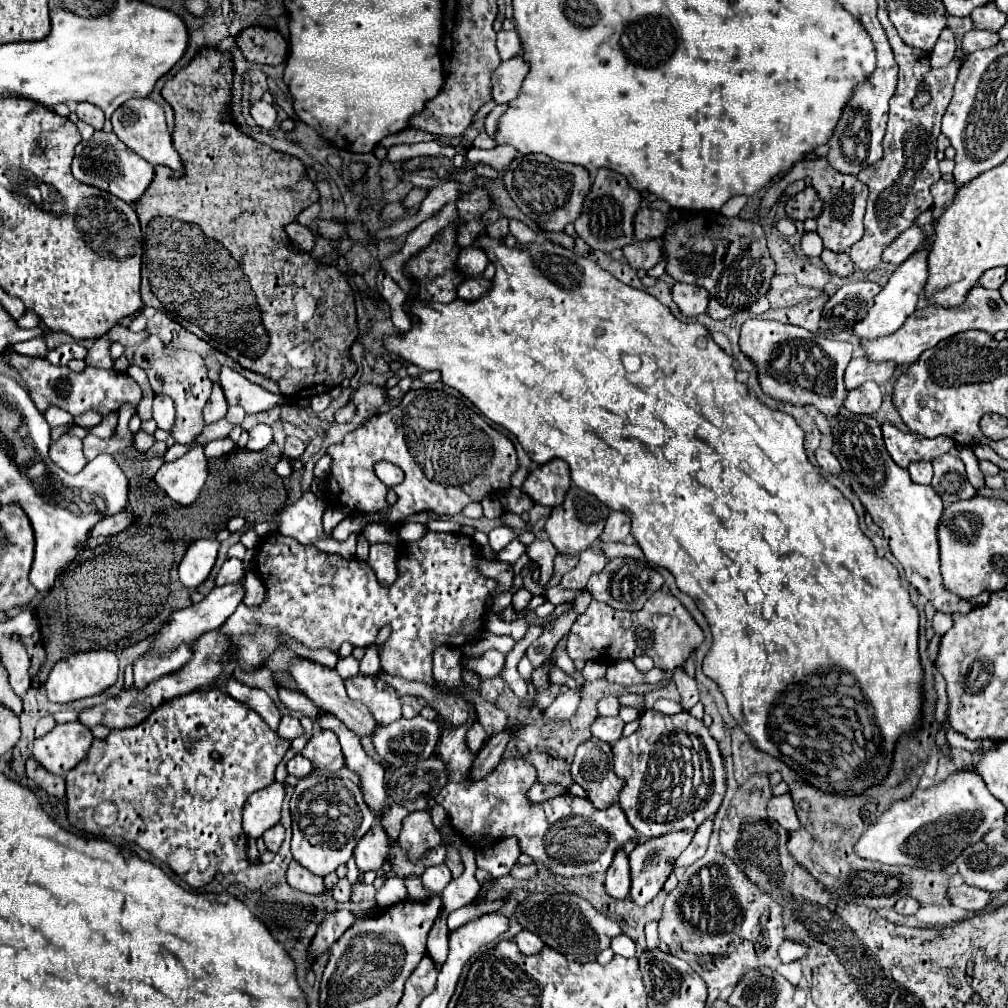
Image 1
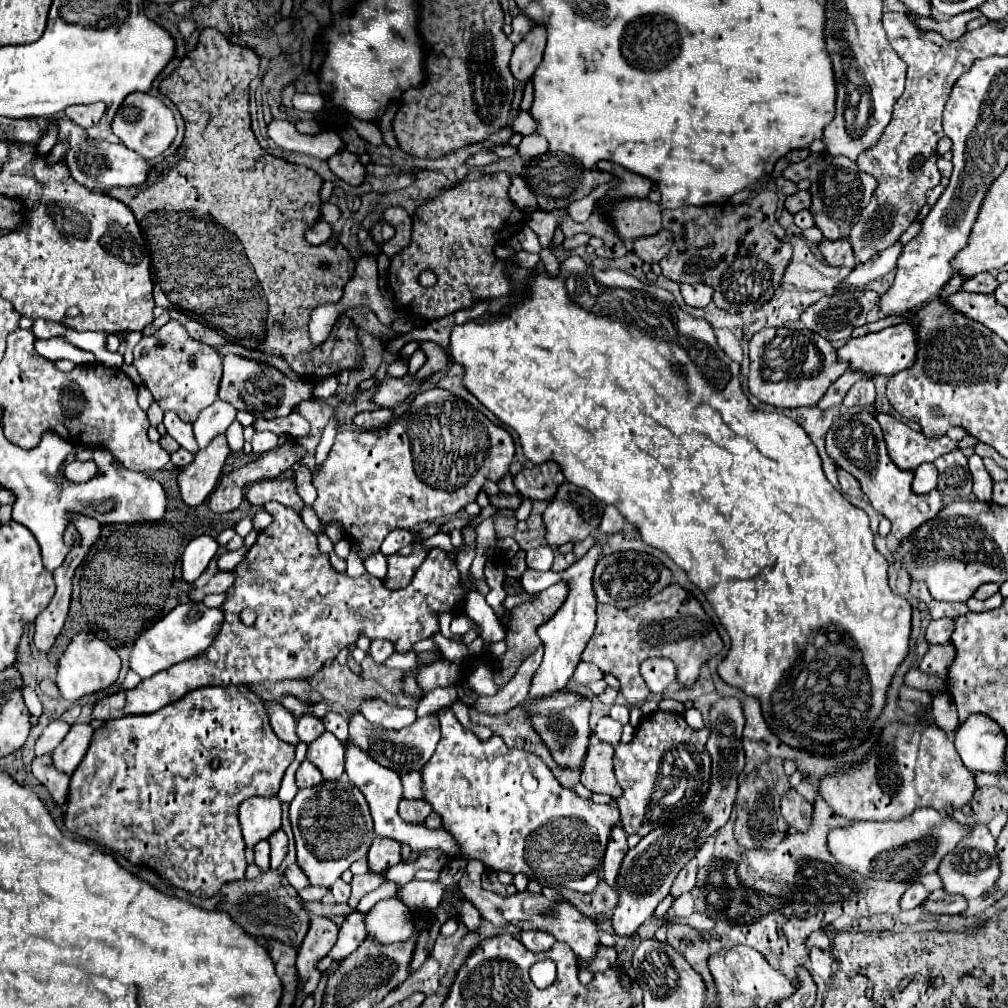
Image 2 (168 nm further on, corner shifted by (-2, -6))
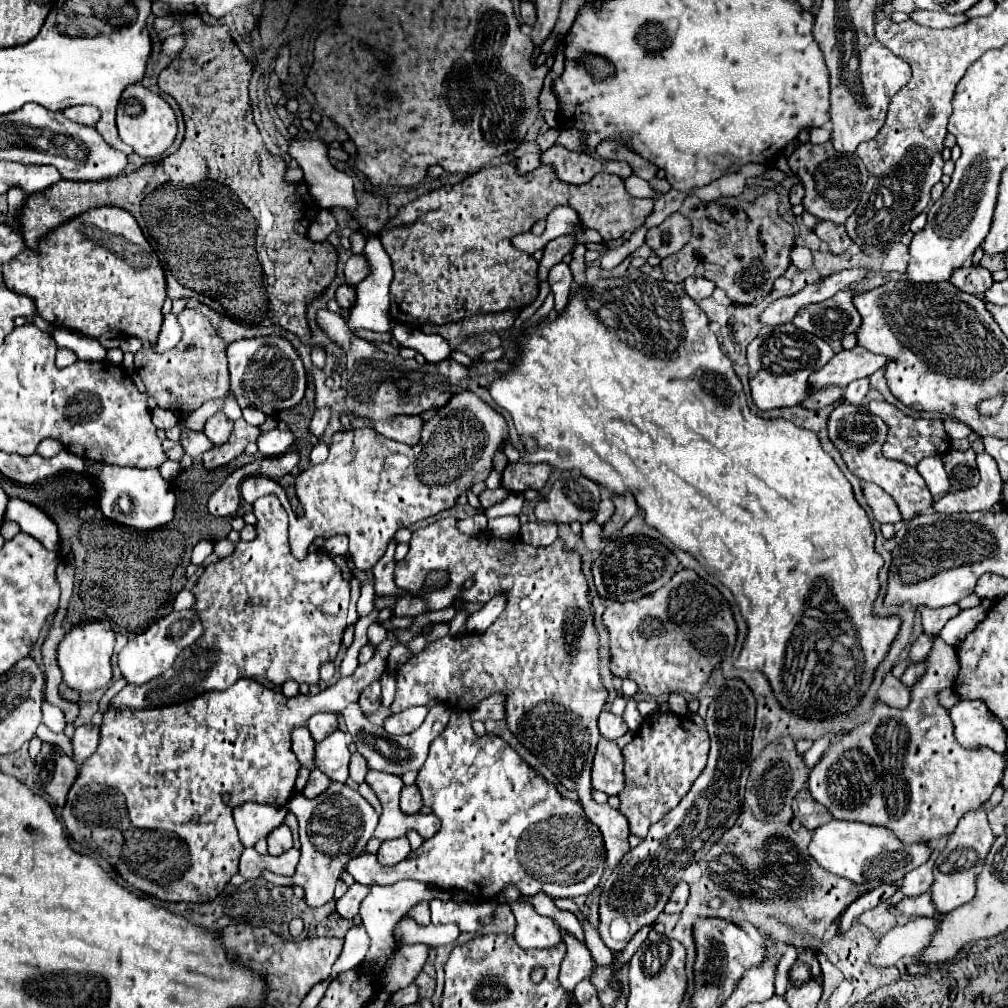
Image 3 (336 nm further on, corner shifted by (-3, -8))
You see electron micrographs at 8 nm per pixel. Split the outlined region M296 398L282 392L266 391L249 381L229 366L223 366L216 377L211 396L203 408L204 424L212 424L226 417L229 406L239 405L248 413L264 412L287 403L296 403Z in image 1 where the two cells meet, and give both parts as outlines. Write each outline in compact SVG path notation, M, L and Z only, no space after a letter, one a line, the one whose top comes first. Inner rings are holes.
M223 366L215 379L222 388L228 406L239 405L248 413L264 412L287 403L296 403L296 398L282 392L266 391L249 381L229 366Z
M215 380L211 396L203 408L204 424L212 424L225 418L228 407L222 388Z

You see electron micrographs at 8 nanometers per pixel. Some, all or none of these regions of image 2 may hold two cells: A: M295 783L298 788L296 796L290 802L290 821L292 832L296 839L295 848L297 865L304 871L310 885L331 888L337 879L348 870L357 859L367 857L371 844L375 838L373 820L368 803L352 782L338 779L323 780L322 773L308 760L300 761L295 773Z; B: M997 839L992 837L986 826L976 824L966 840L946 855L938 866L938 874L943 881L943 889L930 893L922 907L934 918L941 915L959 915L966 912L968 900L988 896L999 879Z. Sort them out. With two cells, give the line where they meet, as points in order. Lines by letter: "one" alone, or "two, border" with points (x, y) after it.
A: two, border (323, 780), (314, 786), (299, 788)
B: two, border (942, 889), (953, 894), (961, 894), (967, 900)

